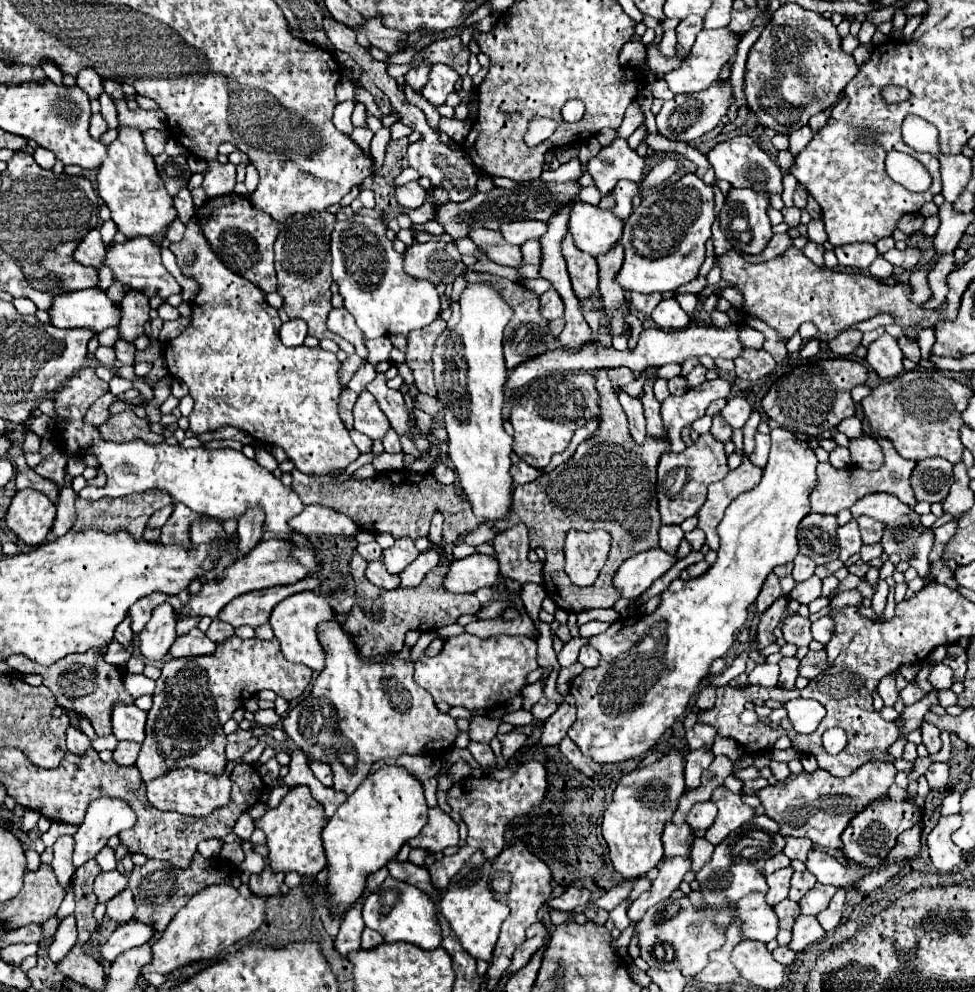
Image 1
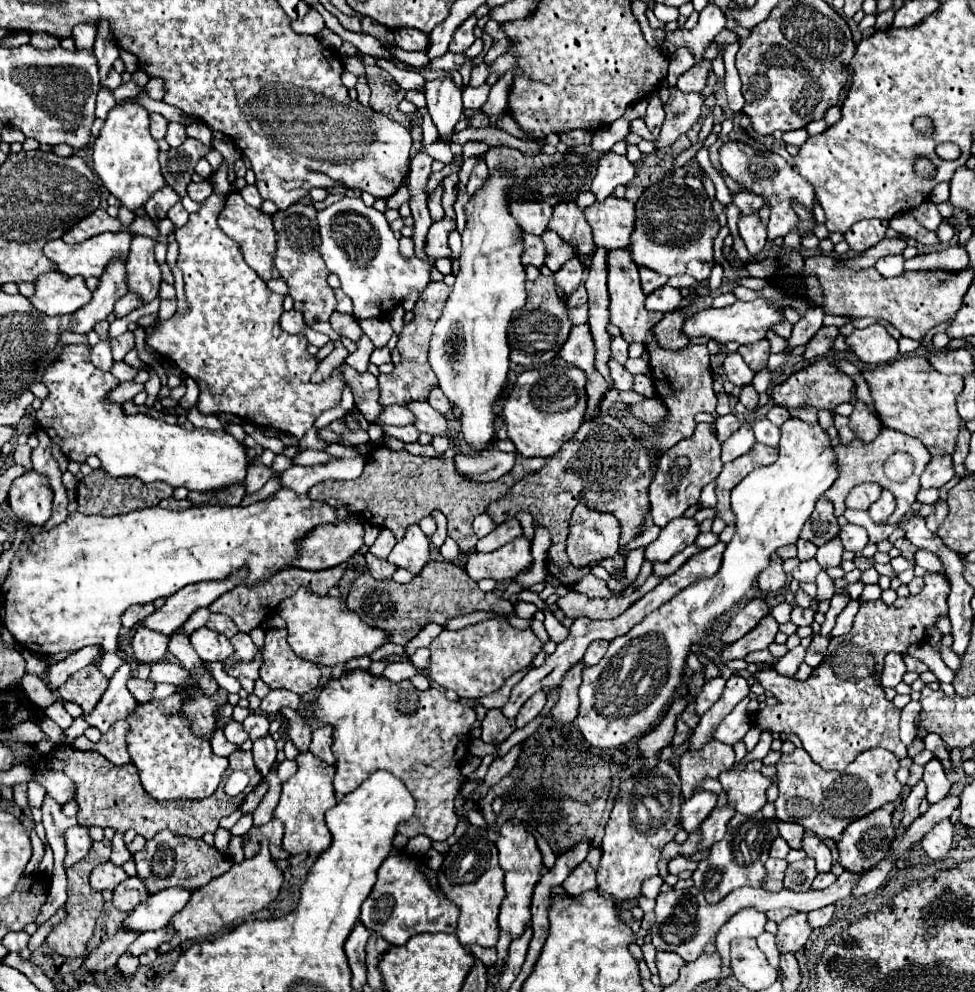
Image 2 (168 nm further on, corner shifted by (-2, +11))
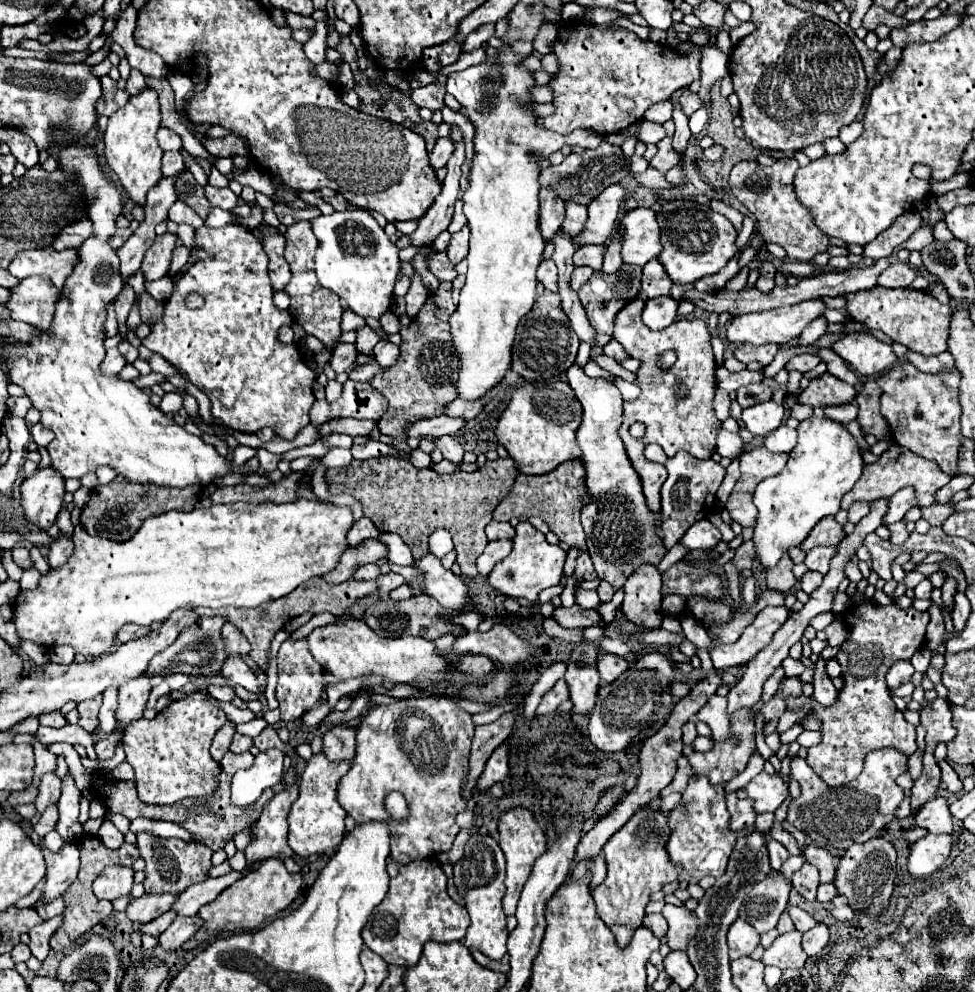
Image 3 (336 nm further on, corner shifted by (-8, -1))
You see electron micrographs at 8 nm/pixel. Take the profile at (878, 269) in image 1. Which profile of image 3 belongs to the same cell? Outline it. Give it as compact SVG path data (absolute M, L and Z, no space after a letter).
M891 263L877 279L879 285L899 289L899 287L909 287L913 279L917 277L917 271L909 263Z

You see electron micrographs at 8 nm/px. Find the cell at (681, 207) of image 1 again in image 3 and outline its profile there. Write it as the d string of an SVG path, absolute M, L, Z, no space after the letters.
M693 199L663 201L657 211L657 223L663 245L663 251L657 259L665 267L671 281L677 285L693 285L707 275L715 275L737 253L737 231L733 229L731 221Z

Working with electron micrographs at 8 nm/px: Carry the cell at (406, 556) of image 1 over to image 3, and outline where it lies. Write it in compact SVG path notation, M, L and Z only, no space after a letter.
M431 551L421 559L413 561L413 565L407 565L407 567L391 565L391 571L403 575L409 585L415 579L421 579L423 591L435 597L445 609L461 611L467 607L467 599L469 599L467 583L461 577L447 571Z

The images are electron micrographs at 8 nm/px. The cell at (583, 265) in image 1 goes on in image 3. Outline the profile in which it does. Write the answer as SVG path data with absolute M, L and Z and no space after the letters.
M567 203L565 209L567 209L567 215L565 215L565 221L561 225L561 231L565 235L569 235L569 237L581 235L583 229L585 229L585 221L587 221L587 207L575 205L575 203Z

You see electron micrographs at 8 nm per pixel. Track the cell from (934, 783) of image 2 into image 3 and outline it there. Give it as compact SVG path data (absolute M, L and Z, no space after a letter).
M937 795L935 799L927 801L915 815L915 823L935 835L951 833L951 819L953 817L949 813L949 803L943 795Z

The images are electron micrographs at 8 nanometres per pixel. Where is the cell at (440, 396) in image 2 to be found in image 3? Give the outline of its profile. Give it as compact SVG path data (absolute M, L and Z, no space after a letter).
M489 395L487 397L481 397L479 401L463 401L463 399L455 399L451 403L445 405L445 411L443 415L449 415L449 417L461 417L461 419L473 419L481 409L483 405L489 401Z

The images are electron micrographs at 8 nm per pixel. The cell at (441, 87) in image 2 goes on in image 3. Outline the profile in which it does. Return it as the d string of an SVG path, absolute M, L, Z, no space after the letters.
M449 125L449 127L451 127L449 137L453 139L455 151L449 163L445 165L447 177L441 183L441 193L435 197L427 213L419 219L417 231L411 235L411 243L417 247L435 241L435 237L449 227L453 217L453 205L459 197L459 177L461 177L461 165L465 163L465 143L463 143L461 129L455 125Z

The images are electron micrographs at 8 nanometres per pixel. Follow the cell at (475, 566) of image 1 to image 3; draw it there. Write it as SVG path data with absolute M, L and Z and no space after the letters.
M525 521L525 523L517 525L517 535L513 541L511 553L493 567L487 581L495 591L499 591L507 597L523 597L529 601L537 601L537 595L543 589L559 583L565 557L567 557L567 553L559 545L549 545L545 535L541 531L537 531L529 521Z

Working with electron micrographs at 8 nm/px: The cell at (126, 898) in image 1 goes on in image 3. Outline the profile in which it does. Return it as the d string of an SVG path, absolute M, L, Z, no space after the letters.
M143 895L143 897L131 897L129 905L127 905L127 917L131 921L139 921L139 923L149 923L153 919L157 919L159 915L163 915L165 911L169 911L169 907L173 905L175 895Z

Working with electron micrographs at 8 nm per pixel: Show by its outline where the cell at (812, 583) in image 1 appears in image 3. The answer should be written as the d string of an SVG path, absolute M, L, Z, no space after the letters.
M807 571L807 573L801 577L801 589L811 595L811 593L821 585L821 581L823 581L823 575L821 575L821 573Z

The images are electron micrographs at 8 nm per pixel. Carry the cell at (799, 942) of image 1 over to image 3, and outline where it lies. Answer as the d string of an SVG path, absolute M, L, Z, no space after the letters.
M791 931L791 933L779 935L775 943L769 949L765 949L761 961L765 965L775 965L779 969L803 967L807 961L807 953L801 947L801 933Z

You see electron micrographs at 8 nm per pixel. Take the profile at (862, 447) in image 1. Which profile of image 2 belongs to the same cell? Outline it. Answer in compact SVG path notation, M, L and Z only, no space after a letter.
M855 401L855 409L853 409L851 417L849 417L849 427L855 431L855 435L859 439L869 443L881 431L881 421L863 401Z

